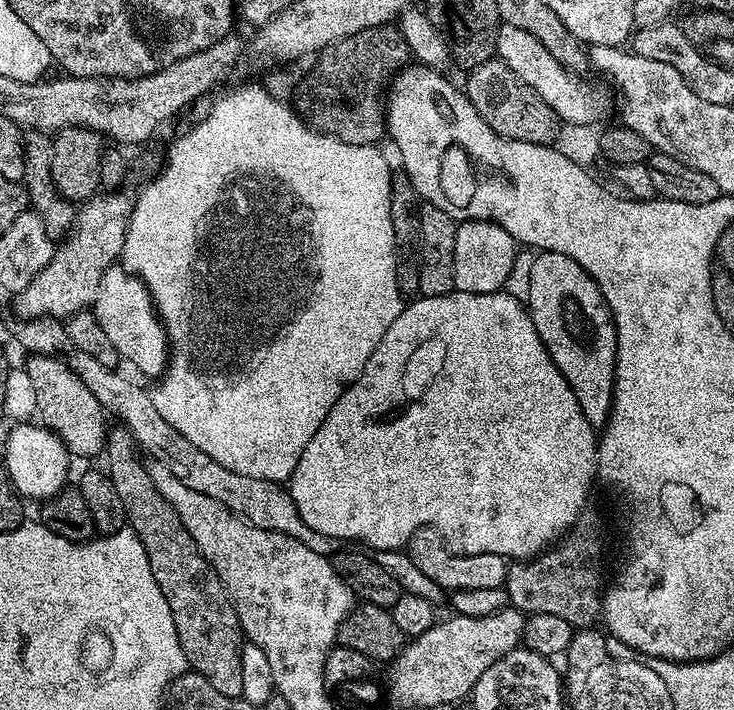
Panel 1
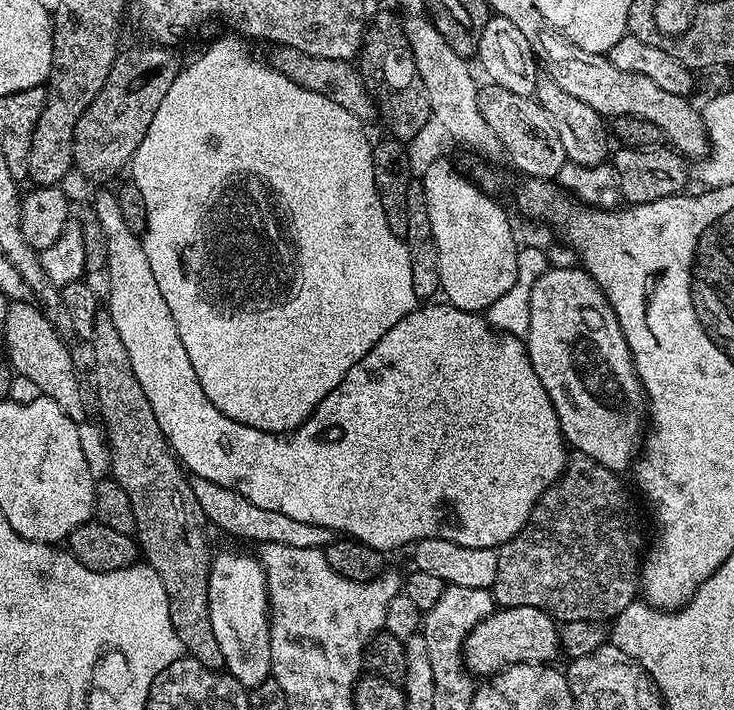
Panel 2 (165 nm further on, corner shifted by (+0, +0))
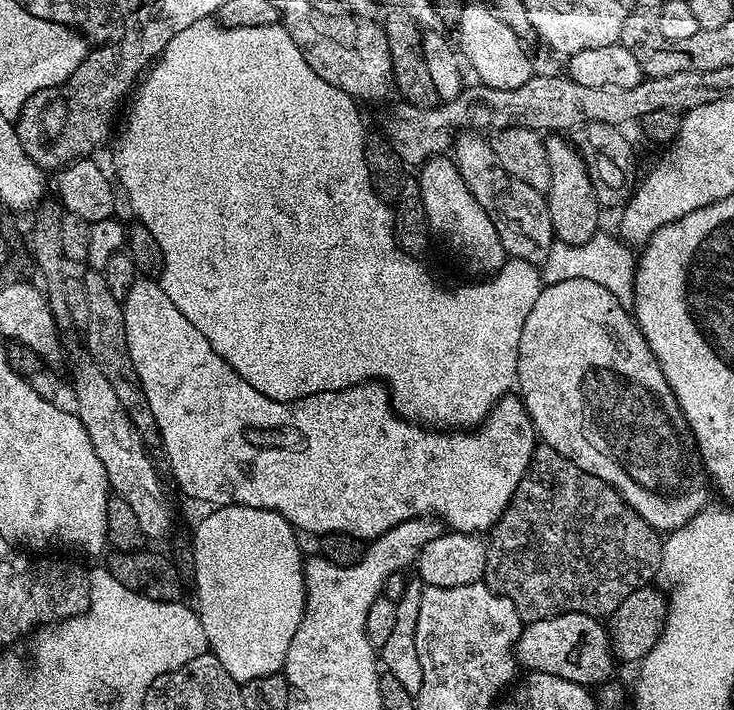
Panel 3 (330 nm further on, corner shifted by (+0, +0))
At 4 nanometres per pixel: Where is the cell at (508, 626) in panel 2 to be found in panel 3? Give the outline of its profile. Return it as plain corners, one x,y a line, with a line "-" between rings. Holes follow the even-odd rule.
567,612
525,623
514,651
519,667
528,672
554,674
558,678
566,678
566,682
585,686
600,686
613,679
614,657
608,629
597,617
581,612

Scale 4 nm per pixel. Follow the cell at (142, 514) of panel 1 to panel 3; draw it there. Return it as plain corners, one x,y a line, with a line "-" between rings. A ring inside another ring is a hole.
88,270
83,273
82,279
86,290
86,303
88,303
90,322
82,329
86,355
102,370
106,382
110,382
118,402
122,402
122,410
130,414
130,422
144,437
149,449
156,450
161,447
160,431
156,428
154,414
150,410
150,402
146,402
146,394
140,385
138,374
134,370
134,362
130,358
130,350
126,346
126,322
124,321
124,306
121,300
110,294
103,271

